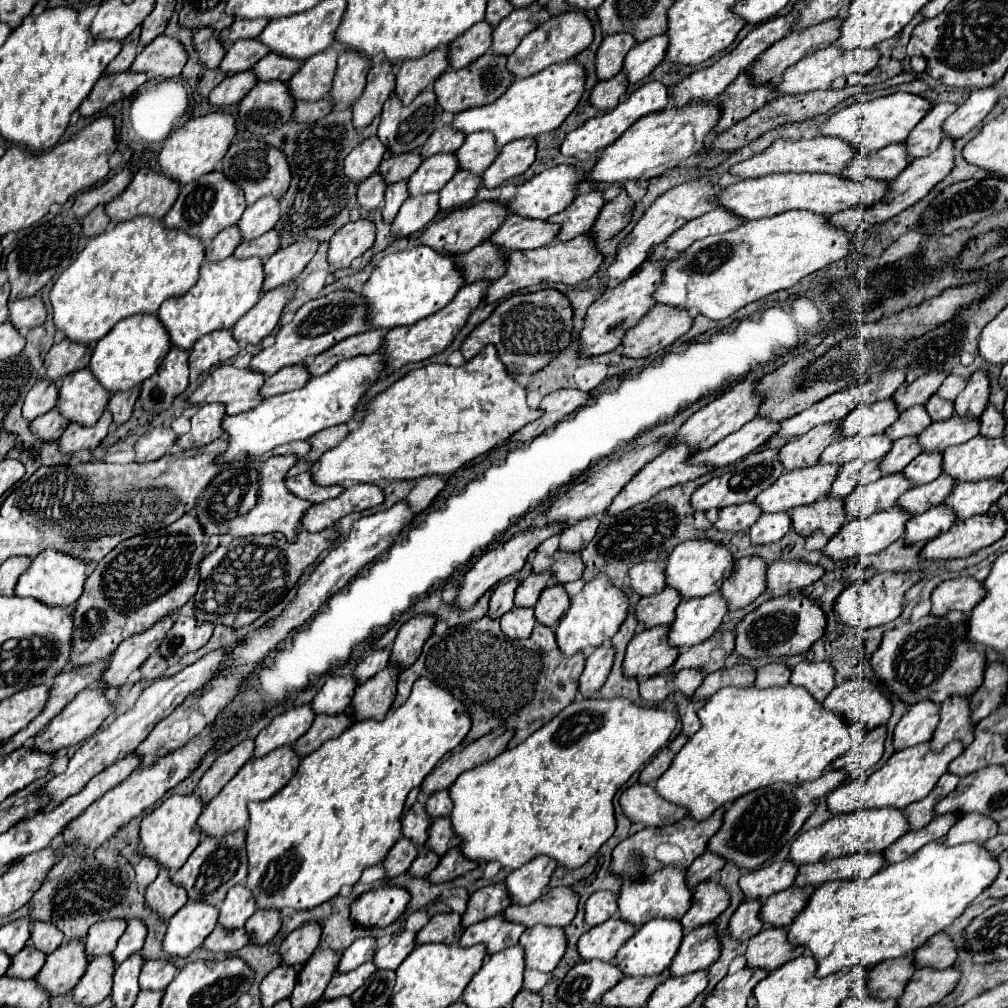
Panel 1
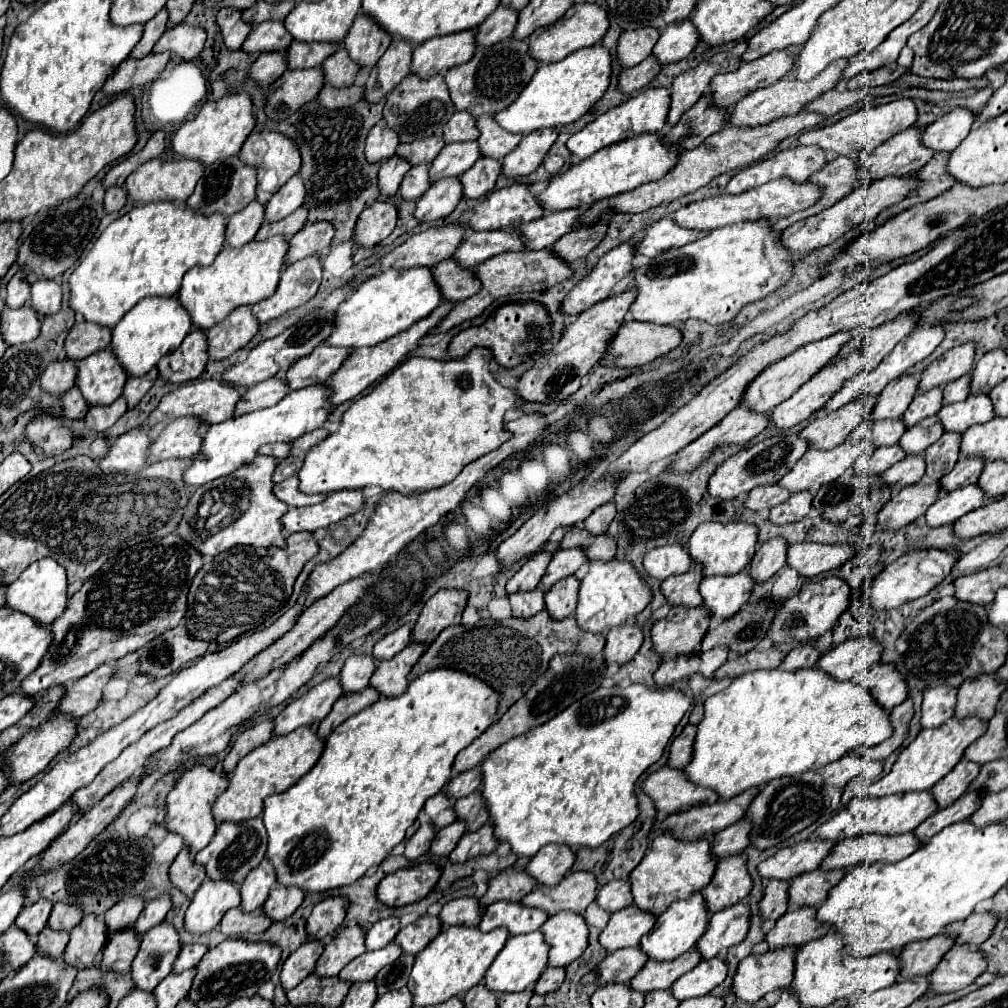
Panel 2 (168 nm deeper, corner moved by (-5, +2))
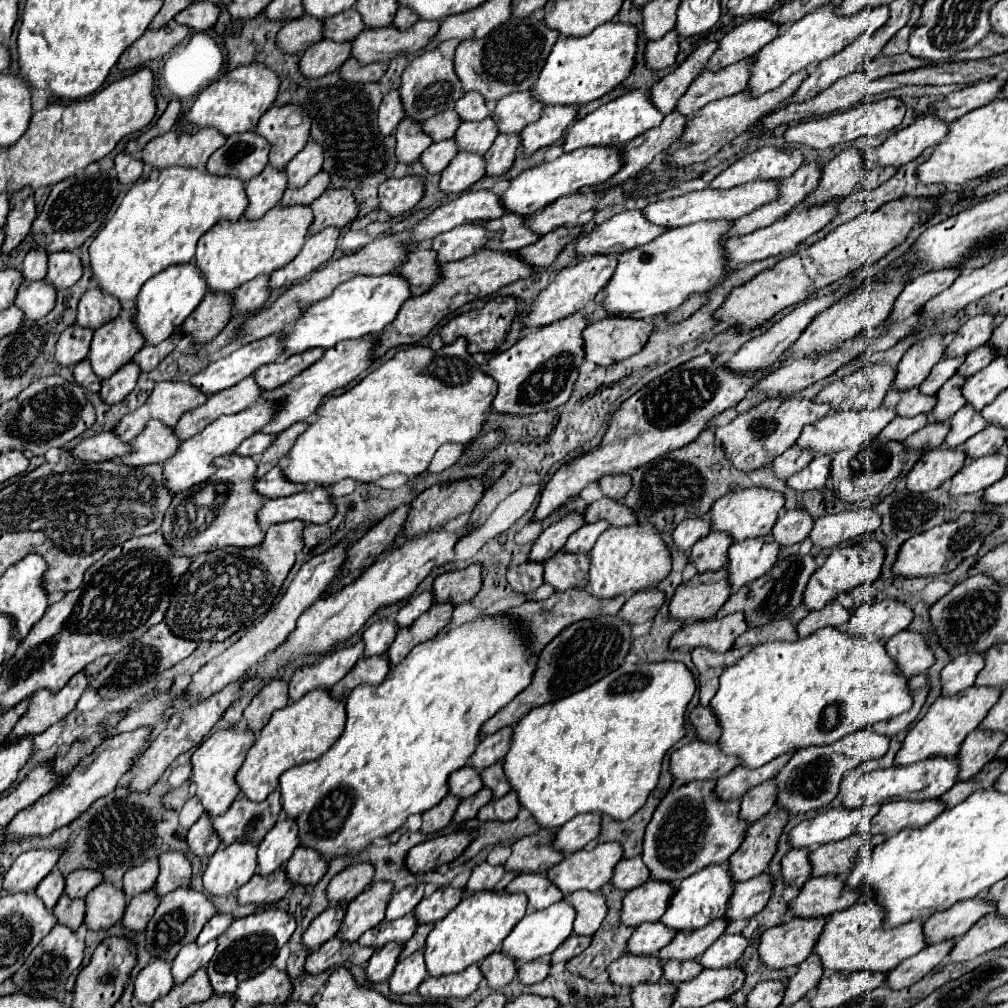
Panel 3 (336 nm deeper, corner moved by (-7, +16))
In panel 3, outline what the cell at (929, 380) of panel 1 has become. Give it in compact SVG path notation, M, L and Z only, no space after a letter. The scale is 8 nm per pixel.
M982 314L982 316L974 316L968 322L964 322L960 330L956 332L956 336L952 338L952 342L946 346L944 356L958 358L984 346L992 336L992 320L994 320L992 316Z

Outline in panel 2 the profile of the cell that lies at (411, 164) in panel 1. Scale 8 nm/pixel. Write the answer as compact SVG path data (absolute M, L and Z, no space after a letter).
M432 136L432 138L422 138L422 140L416 140L416 142L410 142L410 144L400 144L398 146L398 156L406 158L412 166L418 166L418 164L430 164L438 154L440 150L444 148L444 138L442 136Z

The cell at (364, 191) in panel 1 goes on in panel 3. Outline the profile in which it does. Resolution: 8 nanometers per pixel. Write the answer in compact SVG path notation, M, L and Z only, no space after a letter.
M404 118L396 128L396 158L398 162L410 166L414 164L420 154L432 144L430 136L426 136L420 124L414 124L410 118Z

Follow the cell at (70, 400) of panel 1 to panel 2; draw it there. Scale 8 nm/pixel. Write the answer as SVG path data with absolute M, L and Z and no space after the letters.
M112 348L98 350L96 354L76 362L78 378L76 384L88 404L112 404L126 384L126 370L116 362Z

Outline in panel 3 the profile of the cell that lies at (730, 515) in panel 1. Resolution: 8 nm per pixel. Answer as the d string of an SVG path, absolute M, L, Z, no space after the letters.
M790 446L784 454L780 454L774 462L772 462L772 470L774 476L778 476L780 480L788 480L790 476L794 476L796 472L800 472L802 468L806 468L810 464L812 456L810 452L798 452L798 448Z

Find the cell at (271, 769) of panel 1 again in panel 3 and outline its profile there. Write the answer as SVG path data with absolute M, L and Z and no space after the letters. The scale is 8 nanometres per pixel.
M310 692L306 700L298 700L298 704L288 704L286 708L276 710L270 722L260 730L254 746L248 750L242 768L236 772L236 784L242 794L252 802L266 800L266 796L276 790L282 772L322 756L342 734L344 722L344 702L334 704L328 692Z

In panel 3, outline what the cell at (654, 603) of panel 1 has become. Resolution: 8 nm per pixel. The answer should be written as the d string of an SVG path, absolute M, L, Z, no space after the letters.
M710 532L690 550L688 560L694 564L698 574L716 572L726 564L726 548L730 548L730 536L722 536L722 532Z

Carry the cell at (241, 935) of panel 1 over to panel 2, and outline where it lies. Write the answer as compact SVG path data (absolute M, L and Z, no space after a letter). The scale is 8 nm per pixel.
M240 906L232 908L224 914L220 922L220 930L226 936L246 936L246 934L258 934L264 932L272 924L272 918L268 918L260 908L260 918L256 912L244 912Z

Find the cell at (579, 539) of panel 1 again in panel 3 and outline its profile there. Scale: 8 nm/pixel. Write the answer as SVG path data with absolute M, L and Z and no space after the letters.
M630 474L628 476L606 476L606 480L600 480L600 488L606 498L622 502L626 492L630 490Z

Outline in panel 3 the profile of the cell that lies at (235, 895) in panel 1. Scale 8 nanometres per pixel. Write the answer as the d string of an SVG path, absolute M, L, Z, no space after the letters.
M278 820L276 826L258 844L258 874L270 876L282 868L298 846L298 828L290 820Z

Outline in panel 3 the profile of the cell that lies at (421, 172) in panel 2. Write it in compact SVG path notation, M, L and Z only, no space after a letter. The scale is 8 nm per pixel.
M442 140L442 142L436 142L436 144L430 144L422 156L420 156L420 164L422 168L428 172L428 174L440 174L448 164L450 160L456 156L456 144L454 140Z

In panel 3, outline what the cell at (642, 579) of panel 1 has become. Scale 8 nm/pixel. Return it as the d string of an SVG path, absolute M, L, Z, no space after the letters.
M688 518L682 524L676 526L676 530L672 532L672 542L678 550L688 552L698 540L702 540L702 536L710 534L710 524L706 524L706 518Z

